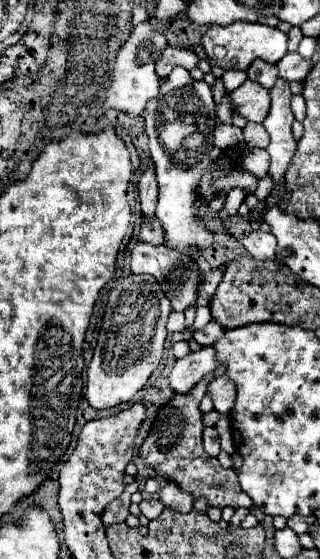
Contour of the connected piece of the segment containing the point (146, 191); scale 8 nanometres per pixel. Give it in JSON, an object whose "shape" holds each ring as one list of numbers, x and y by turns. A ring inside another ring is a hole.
{"shape":[[150,165,142,175,138,183,138,193,140,193,140,205,142,205,142,217,148,221,154,219,154,207,158,199,158,183,156,183,156,173,154,165]]}

